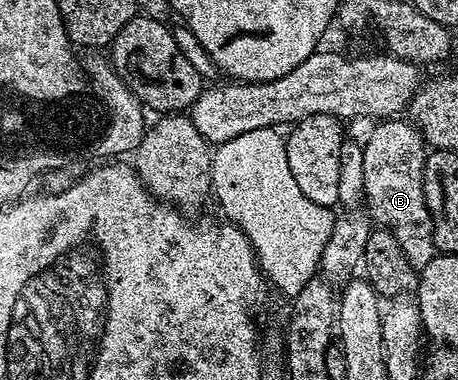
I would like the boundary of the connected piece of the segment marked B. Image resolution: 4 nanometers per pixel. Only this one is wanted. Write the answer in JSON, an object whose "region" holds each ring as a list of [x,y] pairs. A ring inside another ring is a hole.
{"region":[[[382,120],[370,130],[366,142],[361,143],[364,162],[364,206],[371,219],[379,227],[388,229],[396,236],[396,244],[404,252],[408,264],[422,271],[434,259],[432,216],[424,200],[424,168],[428,143],[409,121]]]}

